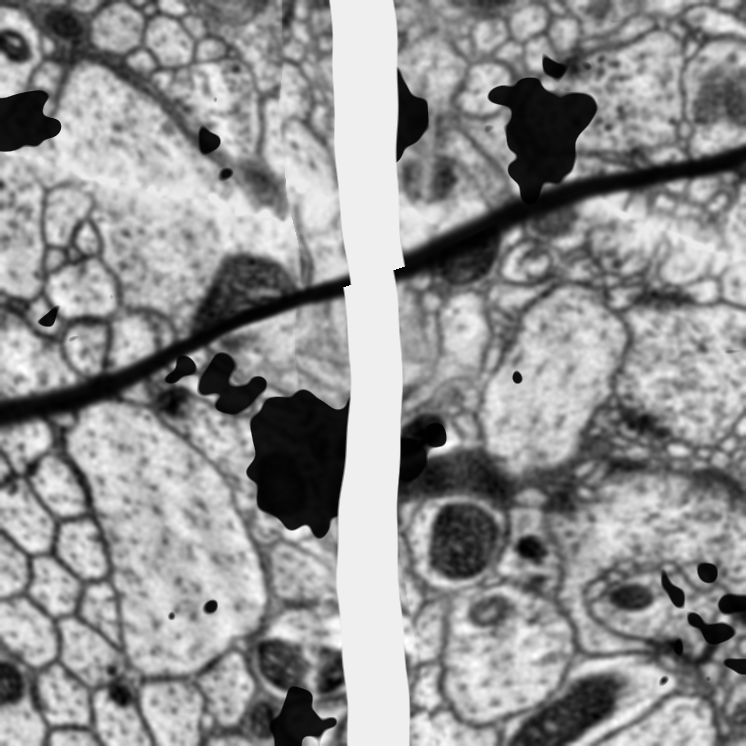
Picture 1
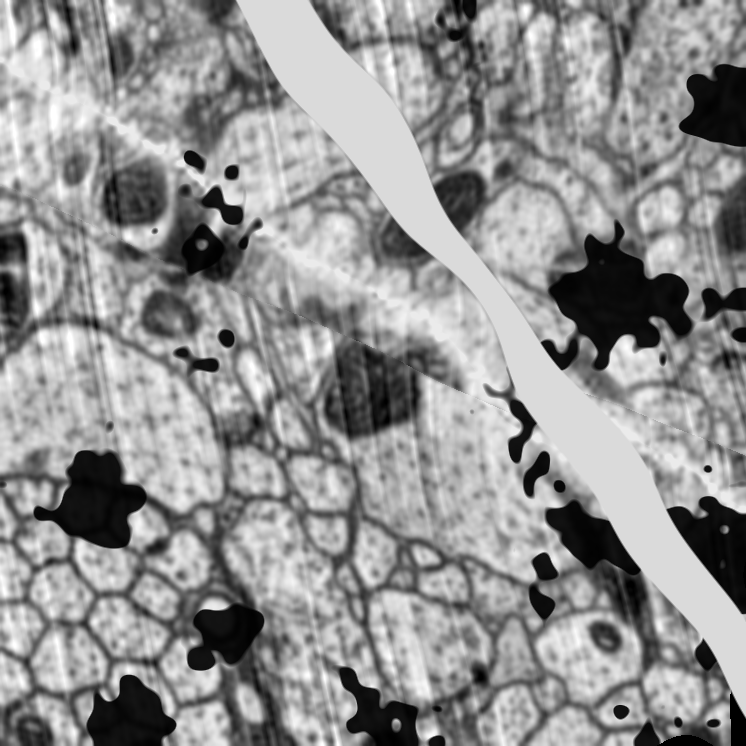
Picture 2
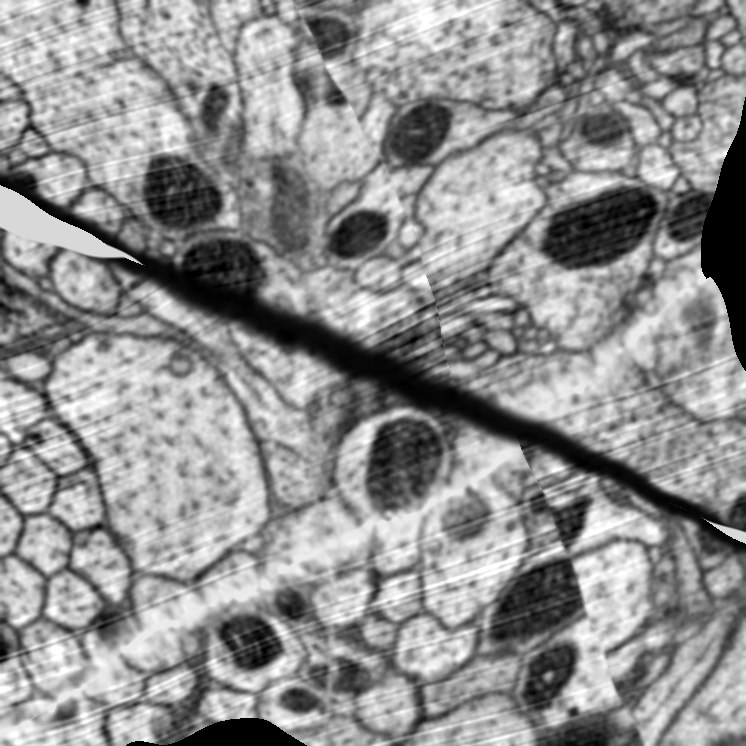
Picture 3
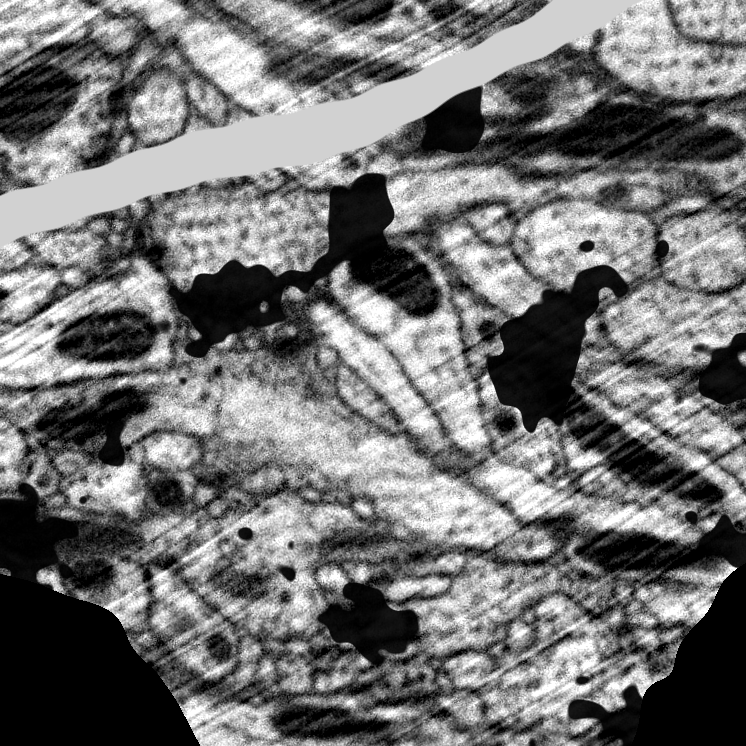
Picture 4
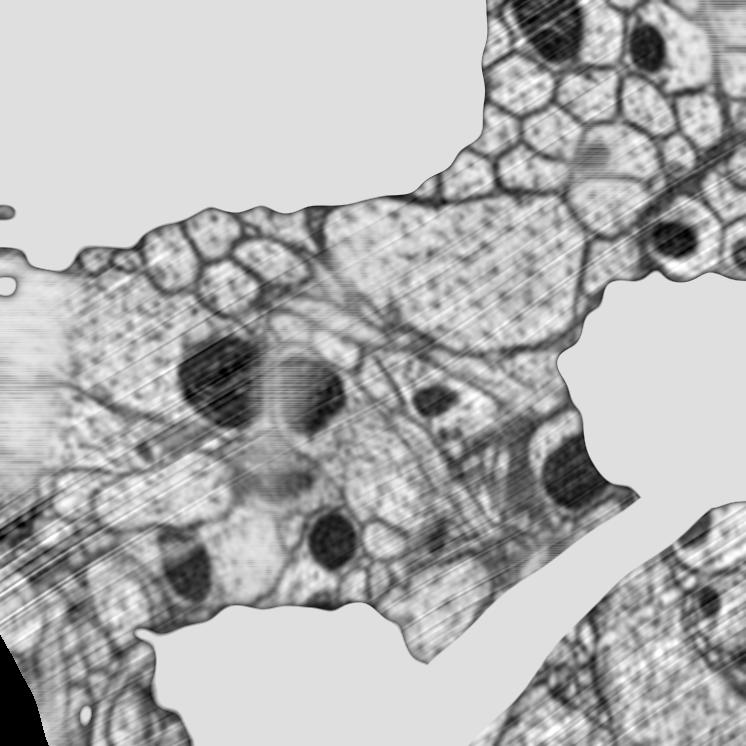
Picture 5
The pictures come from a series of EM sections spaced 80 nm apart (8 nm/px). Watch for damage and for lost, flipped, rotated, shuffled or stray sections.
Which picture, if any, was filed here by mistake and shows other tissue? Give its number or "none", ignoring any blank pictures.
4

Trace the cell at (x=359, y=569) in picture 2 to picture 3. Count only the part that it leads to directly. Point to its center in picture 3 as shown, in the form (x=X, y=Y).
(x=55, y=181)

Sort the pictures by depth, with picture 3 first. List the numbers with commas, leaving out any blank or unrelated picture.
3, 5, 1, 2

